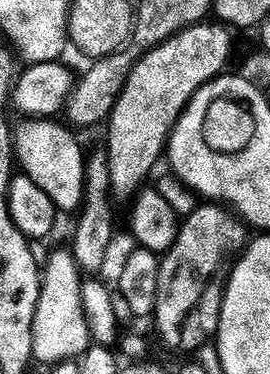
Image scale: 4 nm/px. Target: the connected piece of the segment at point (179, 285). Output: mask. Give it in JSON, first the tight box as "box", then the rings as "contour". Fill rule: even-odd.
{"box":[153,203,249,349],"contour":[[[203,203],[200,209],[195,209],[188,217],[182,218],[179,234],[173,247],[167,253],[162,254],[159,262],[160,279],[157,282],[153,322],[155,321],[155,333],[163,340],[165,348],[179,349],[182,347],[183,328],[187,325],[187,317],[191,321],[218,322],[219,310],[223,307],[225,274],[232,262],[242,254],[248,244],[247,232],[249,232],[248,226],[230,208],[219,203]]]}

